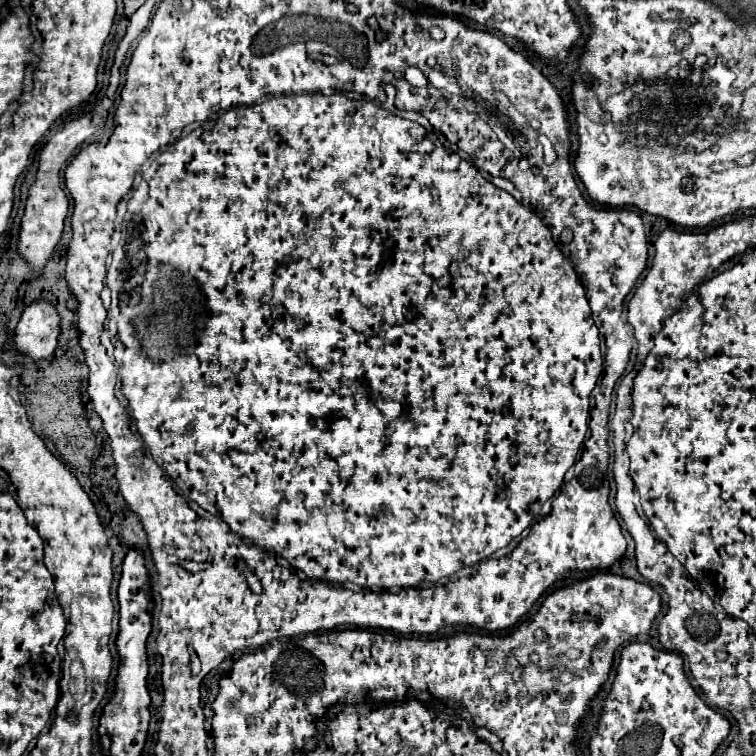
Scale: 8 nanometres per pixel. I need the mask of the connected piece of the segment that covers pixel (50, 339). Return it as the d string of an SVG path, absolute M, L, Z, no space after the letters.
M36 300L24 308L22 318L16 326L14 346L18 352L28 354L30 358L48 358L60 336L60 316L48 300Z

